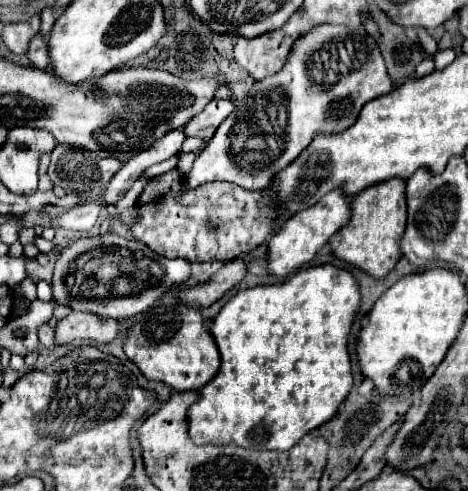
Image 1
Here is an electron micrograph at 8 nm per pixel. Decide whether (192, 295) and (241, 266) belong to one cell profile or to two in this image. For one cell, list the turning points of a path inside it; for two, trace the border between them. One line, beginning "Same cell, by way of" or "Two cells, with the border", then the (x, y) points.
Same cell, by way of (194, 293), (222, 286)

